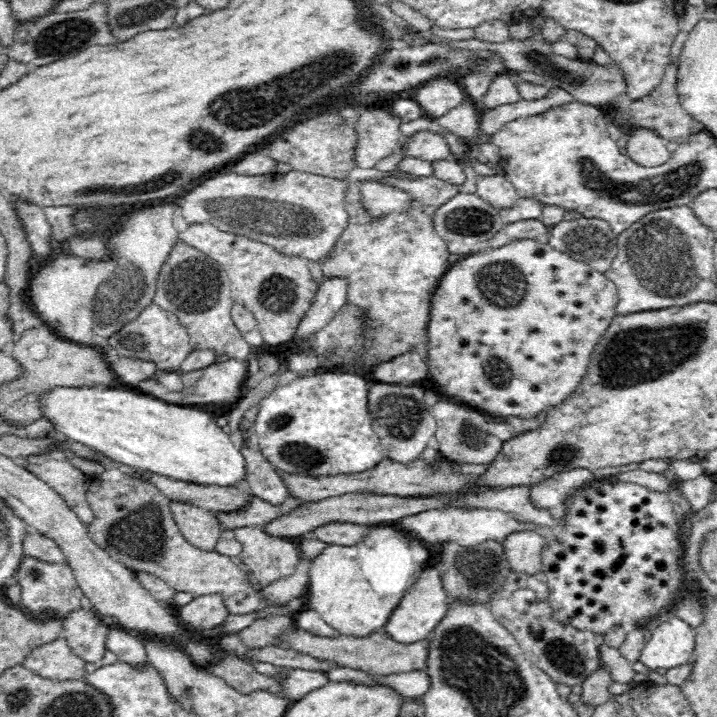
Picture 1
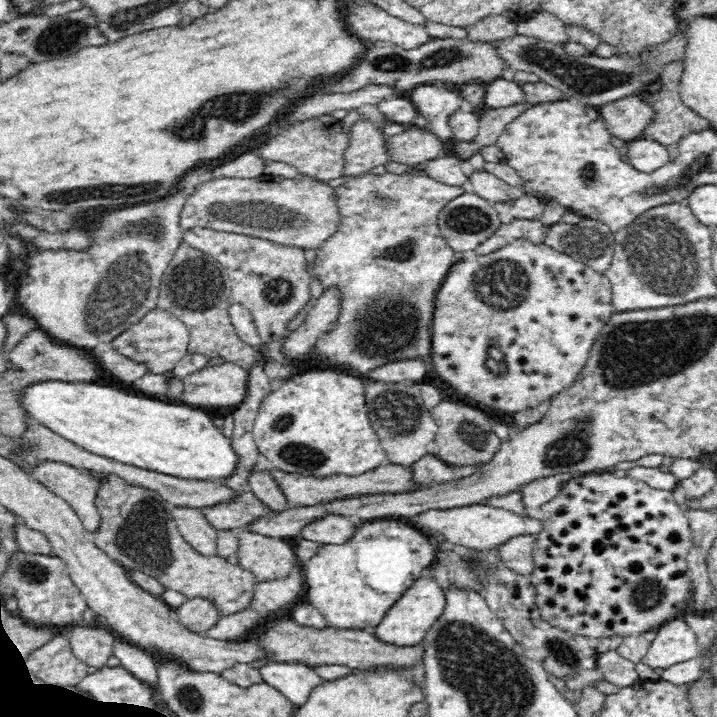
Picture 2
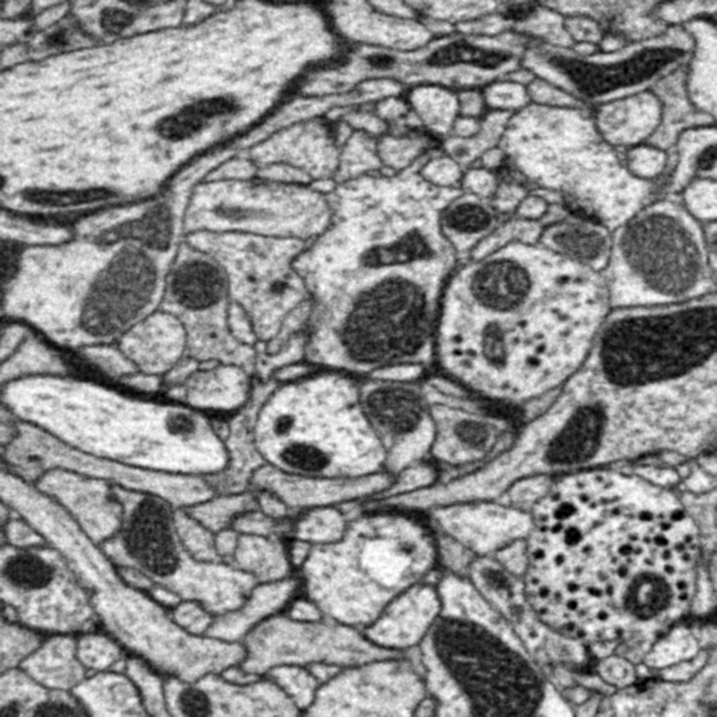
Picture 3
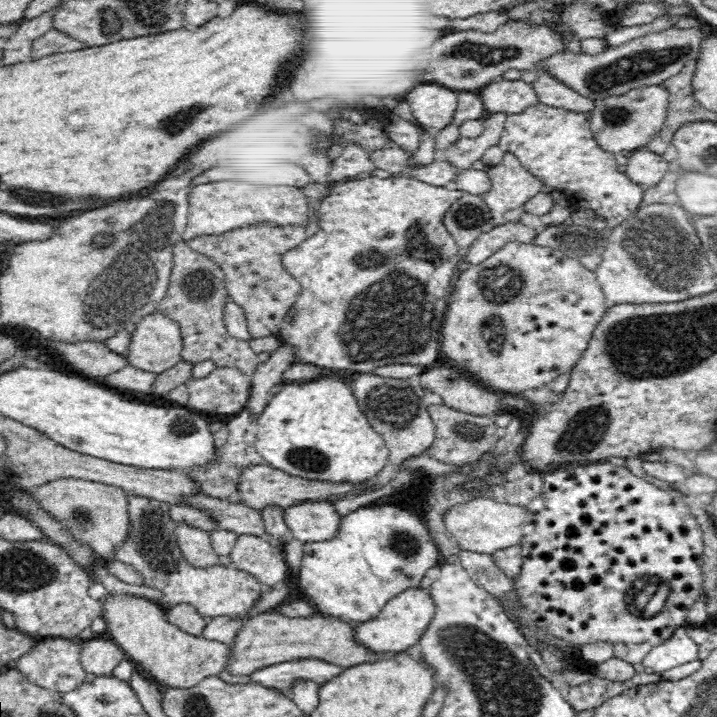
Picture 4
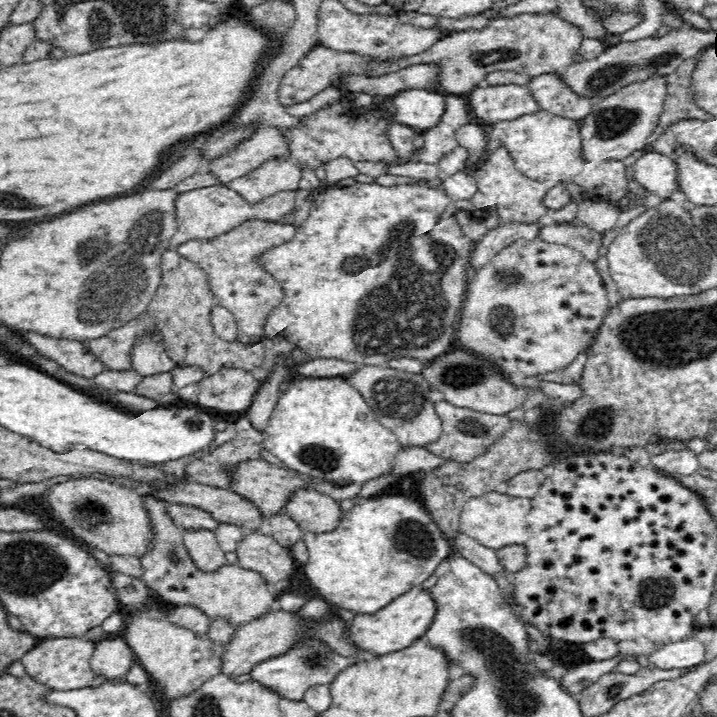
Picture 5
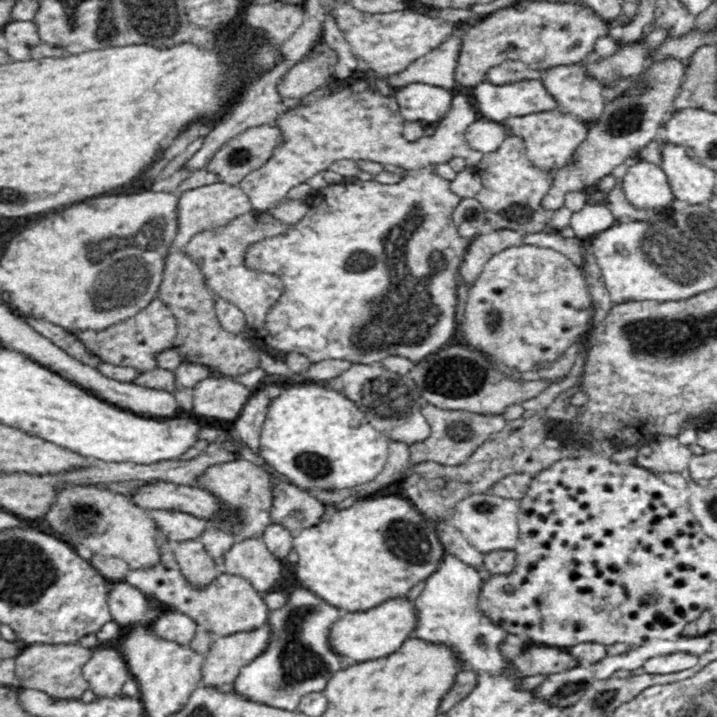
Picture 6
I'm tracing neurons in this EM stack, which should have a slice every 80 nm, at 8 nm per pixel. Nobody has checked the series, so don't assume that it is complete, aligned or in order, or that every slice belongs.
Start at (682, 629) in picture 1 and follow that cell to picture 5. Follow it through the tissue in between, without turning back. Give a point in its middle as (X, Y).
(687, 652)

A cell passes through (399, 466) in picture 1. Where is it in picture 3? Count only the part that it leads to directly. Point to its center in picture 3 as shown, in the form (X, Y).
(297, 492)

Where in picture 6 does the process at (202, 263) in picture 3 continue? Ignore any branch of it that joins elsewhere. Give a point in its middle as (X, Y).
(200, 339)

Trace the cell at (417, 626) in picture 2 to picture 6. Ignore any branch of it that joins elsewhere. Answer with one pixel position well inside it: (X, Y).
(366, 636)

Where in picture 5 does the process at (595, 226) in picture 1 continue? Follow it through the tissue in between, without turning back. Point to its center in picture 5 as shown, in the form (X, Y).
(588, 243)

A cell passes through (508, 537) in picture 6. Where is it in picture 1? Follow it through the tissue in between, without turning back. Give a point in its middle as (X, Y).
(467, 526)

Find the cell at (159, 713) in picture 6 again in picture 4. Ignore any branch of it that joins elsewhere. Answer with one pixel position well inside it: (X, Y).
(139, 626)

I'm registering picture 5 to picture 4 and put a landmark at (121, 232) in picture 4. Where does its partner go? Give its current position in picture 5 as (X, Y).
(113, 236)

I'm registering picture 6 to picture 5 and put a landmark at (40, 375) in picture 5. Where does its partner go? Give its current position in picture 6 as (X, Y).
(48, 371)

